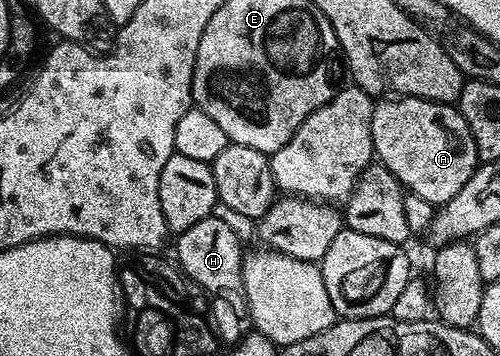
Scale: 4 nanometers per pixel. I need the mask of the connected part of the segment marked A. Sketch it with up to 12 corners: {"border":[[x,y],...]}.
{"border":[[373,107],[372,151],[437,206],[478,167],[459,107]]}

